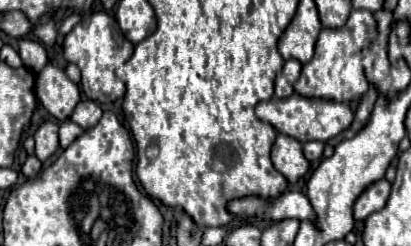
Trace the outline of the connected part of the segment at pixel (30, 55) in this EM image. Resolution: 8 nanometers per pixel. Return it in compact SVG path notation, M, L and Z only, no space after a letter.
M20 39L18 41L18 53L24 61L24 65L34 71L34 73L40 73L44 69L44 65L48 63L48 57L46 57L46 51L42 47L42 43L38 41L32 41L32 39Z

